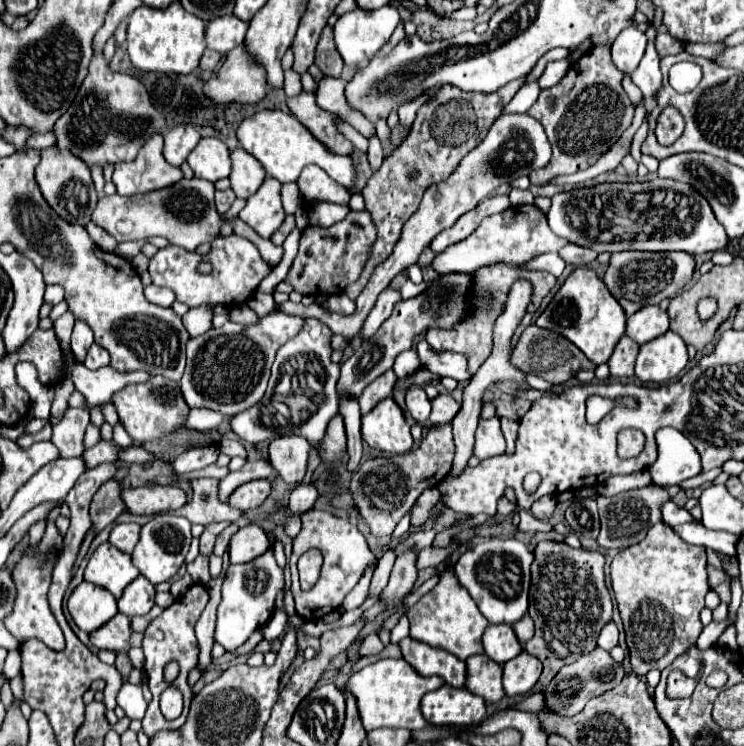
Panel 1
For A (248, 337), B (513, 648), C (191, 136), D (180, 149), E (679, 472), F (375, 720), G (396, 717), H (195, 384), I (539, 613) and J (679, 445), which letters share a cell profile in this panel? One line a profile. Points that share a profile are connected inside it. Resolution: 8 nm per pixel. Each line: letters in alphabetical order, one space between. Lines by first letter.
A H
B
C D
E J
F G
I

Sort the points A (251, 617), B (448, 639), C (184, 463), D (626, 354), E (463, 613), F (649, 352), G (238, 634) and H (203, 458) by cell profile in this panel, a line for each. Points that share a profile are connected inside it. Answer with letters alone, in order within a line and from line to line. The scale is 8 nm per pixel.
A G
B E
C H
D
F

